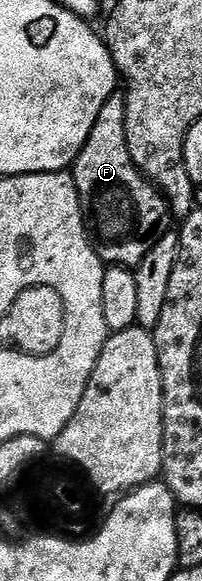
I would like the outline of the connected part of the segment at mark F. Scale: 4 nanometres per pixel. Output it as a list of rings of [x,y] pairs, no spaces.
[[[116,90],[105,106],[101,106],[101,114],[97,114],[97,122],[73,165],[83,218],[93,226],[89,232],[91,244],[107,266],[139,265],[151,249],[157,233],[164,227],[163,219],[169,216],[167,199],[144,176],[129,154],[126,117],[126,95]]]

